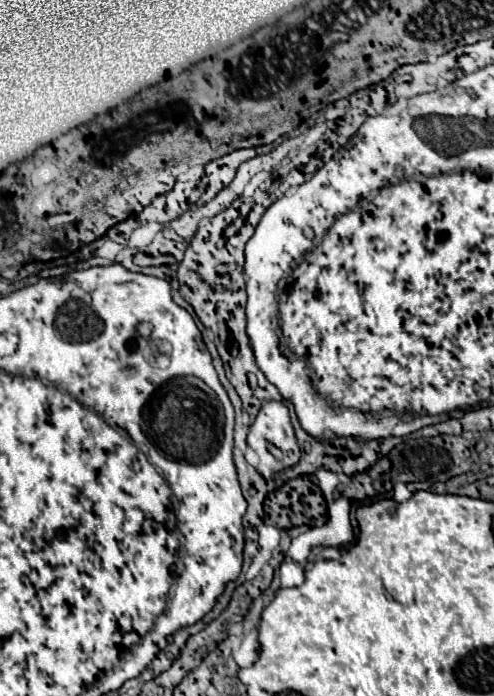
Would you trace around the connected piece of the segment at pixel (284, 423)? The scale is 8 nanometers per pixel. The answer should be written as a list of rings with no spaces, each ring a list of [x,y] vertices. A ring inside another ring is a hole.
[[[267,400],[255,422],[251,424],[251,430],[249,430],[249,436],[247,436],[247,444],[255,450],[255,454],[259,456],[259,466],[257,470],[265,476],[265,478],[273,478],[277,472],[285,470],[285,468],[291,468],[299,462],[299,444],[297,444],[297,438],[295,438],[295,432],[293,432],[293,426],[291,426],[291,418],[289,418],[289,408],[277,400]],[[269,446],[275,446],[281,456],[273,456]]]

